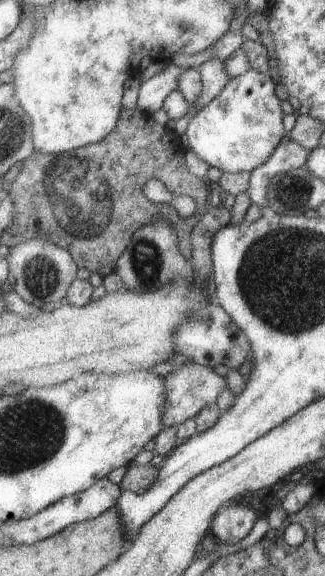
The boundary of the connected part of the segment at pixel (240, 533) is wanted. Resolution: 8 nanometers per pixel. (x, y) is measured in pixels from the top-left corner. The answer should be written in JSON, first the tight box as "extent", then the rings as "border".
{"extent":[209,500,257,545],"border":[[[231,500],[213,516],[209,532],[219,543],[237,545],[247,536],[257,518],[253,509]]]}

